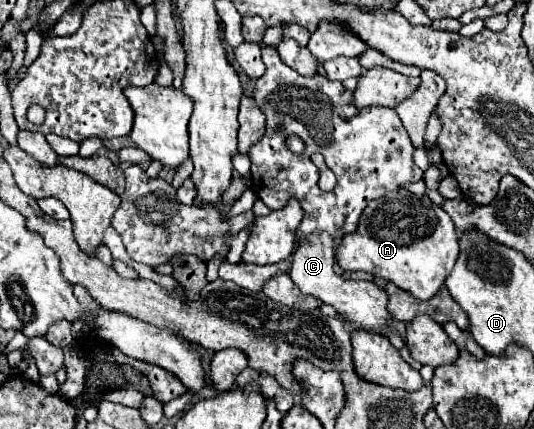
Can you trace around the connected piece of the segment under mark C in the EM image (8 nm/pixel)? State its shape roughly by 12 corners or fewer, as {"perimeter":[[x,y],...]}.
{"perimeter":[[326,231],[298,239],[290,279],[356,327],[404,341],[386,323],[386,291],[336,275]]}

